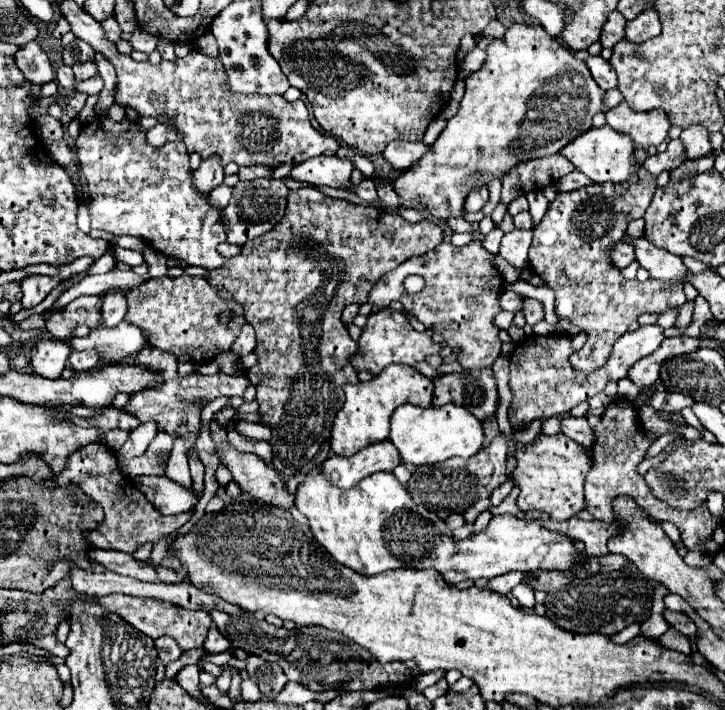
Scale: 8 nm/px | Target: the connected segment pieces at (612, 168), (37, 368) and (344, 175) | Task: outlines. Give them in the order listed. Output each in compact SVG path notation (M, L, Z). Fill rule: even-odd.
M610 126L592 128L584 136L578 136L576 140L572 140L572 144L562 148L562 154L576 166L576 170L584 172L596 184L602 184L602 182L622 184L622 182L628 182L632 176L636 176L640 164L638 164L634 152L636 152L636 148L634 148L632 138L618 134Z
M48 334L40 336L38 342L32 346L32 368L36 374L44 376L44 378L60 378L62 370L66 368L68 356L70 356L70 348L64 340L52 338Z
M316 156L312 160L306 160L294 166L292 178L308 184L352 190L352 180L350 180L352 170L354 170L354 164L350 158Z

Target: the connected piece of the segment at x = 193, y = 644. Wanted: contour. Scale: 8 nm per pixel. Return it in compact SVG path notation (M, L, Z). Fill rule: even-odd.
M108 594L104 598L100 598L100 604L104 604L108 610L120 614L124 620L128 620L128 624L132 624L136 630L148 634L150 638L160 638L164 634L172 636L178 646L182 650L190 650L190 648L200 648L204 642L204 636L208 634L210 626L212 626L212 618L208 612L204 610L184 610L182 606L176 606L168 600L160 600L160 598L142 598L142 596L128 596L128 594Z

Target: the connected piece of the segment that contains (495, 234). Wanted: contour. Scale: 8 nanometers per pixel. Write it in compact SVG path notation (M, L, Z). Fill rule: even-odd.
M494 228L488 236L484 236L482 240L482 246L490 252L490 254L498 254L498 248L500 248L500 240L502 240L504 232L500 228Z

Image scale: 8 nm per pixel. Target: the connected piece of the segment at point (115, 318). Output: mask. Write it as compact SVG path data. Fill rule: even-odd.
M112 292L112 296L104 296L102 302L102 322L98 328L114 328L122 322L126 312L124 306L124 296L120 296L120 292Z

